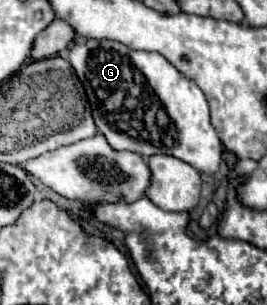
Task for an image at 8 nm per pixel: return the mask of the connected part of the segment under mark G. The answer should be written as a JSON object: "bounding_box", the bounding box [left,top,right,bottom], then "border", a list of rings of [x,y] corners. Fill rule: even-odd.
{"bounding_box":[68,39,220,175],"border":[[[86,39],[76,43],[68,61],[84,85],[98,131],[114,151],[132,151],[142,157],[172,155],[206,175],[214,175],[220,169],[220,137],[210,123],[210,109],[204,93],[196,83],[176,71],[176,67],[172,67],[172,63],[168,63],[160,53],[134,51],[110,39]]]}

